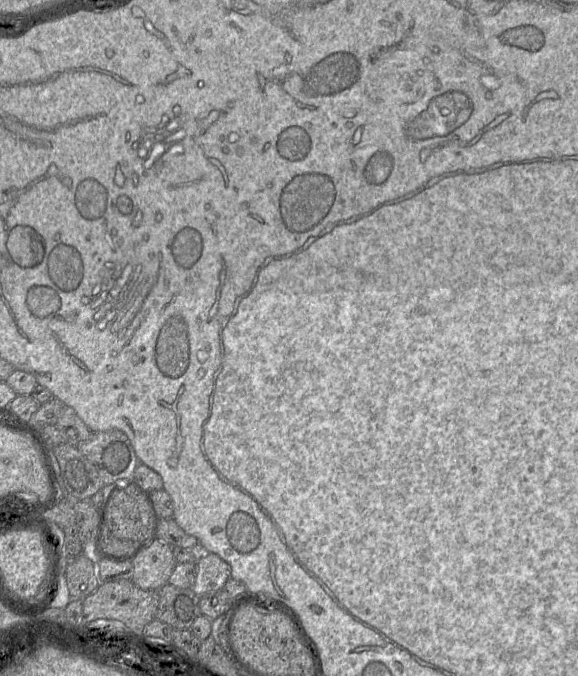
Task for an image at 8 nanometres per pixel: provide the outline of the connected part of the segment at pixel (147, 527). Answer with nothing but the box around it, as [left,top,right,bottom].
[105,483,156,544]

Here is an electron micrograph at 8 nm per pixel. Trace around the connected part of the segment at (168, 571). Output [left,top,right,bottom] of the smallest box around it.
[132,538,177,591]

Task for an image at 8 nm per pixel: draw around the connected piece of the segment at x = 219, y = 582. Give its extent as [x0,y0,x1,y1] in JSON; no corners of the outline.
[192,552,231,597]

